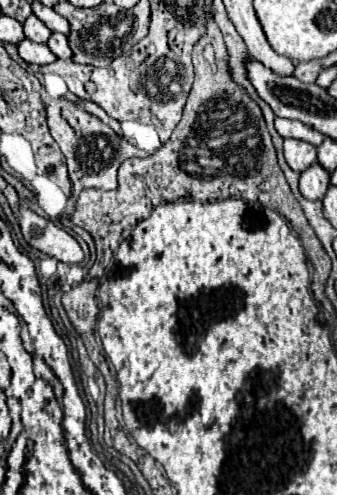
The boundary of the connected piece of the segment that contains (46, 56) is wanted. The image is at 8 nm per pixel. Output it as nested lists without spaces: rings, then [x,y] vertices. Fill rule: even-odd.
[[[24,38],[20,44],[18,44],[18,54],[22,60],[26,60],[28,64],[36,64],[36,66],[42,66],[42,64],[50,64],[52,60],[56,60],[56,56],[50,52],[50,48],[46,44],[38,44],[38,42],[32,42],[28,38]]]

